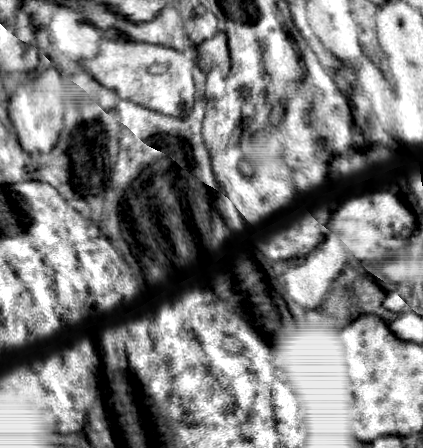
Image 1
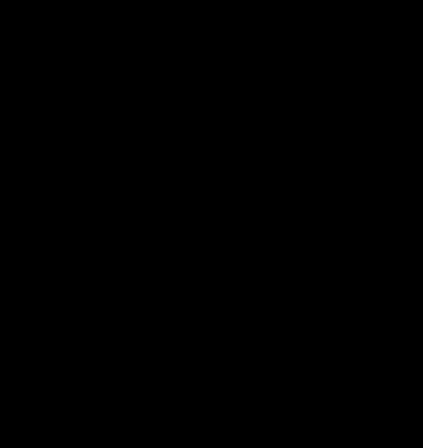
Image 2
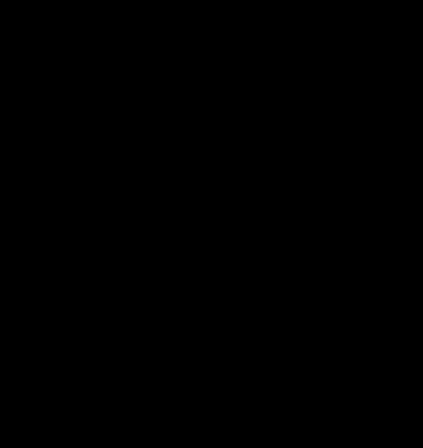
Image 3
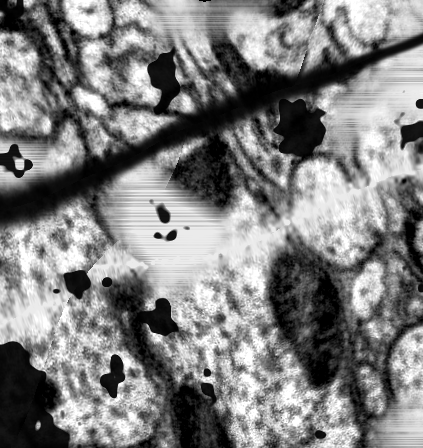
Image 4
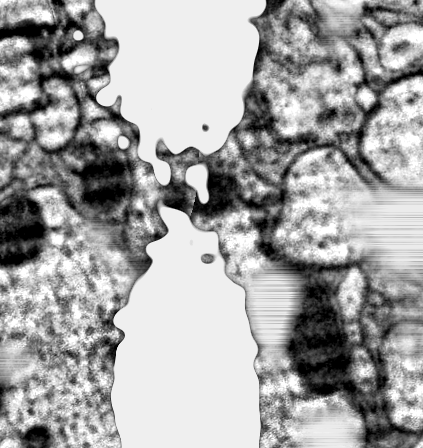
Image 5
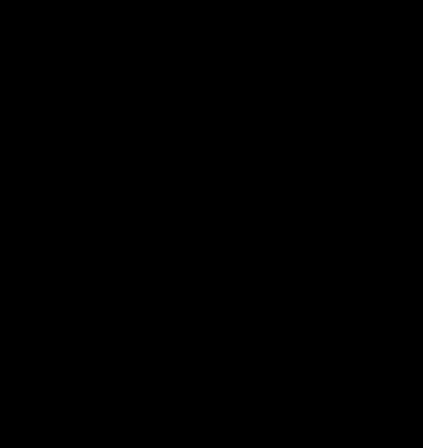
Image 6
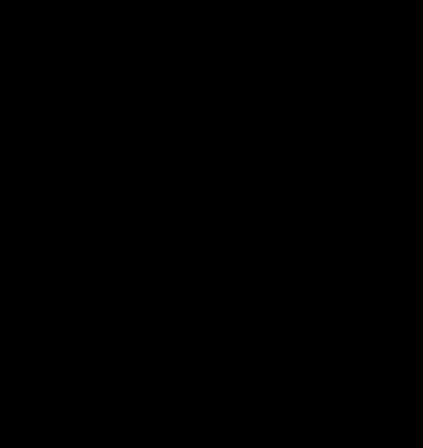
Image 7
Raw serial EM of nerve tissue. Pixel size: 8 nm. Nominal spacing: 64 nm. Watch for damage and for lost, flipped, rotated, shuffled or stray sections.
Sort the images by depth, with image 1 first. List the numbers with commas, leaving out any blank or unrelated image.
1, 4, 5

